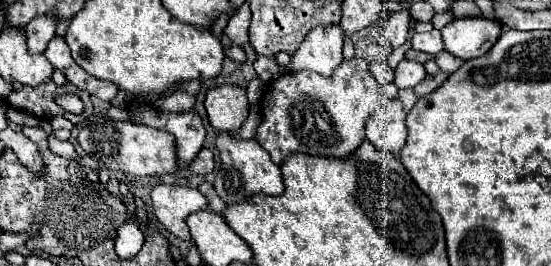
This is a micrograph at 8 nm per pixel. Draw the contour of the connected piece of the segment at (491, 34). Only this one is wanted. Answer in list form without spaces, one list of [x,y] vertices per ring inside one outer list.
[[[460,17],[442,29],[444,49],[462,61],[482,57],[498,41],[502,25],[484,17]]]

